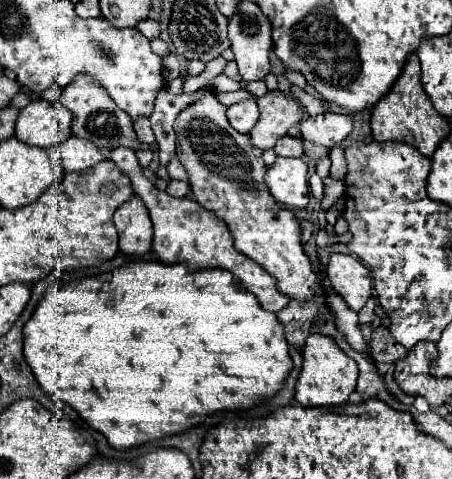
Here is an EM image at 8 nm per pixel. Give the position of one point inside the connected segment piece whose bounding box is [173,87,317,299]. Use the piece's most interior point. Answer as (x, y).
(225, 169)

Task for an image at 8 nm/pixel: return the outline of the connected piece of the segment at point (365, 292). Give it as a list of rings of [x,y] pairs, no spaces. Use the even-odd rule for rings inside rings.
[[[333,253],[325,273],[333,291],[337,291],[353,311],[359,311],[371,297],[371,273],[353,255]]]

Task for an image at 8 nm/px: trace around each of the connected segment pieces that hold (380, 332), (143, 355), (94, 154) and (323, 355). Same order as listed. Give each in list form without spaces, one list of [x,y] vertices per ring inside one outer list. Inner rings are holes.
[[[383,325],[377,327],[377,329],[373,329],[369,347],[371,347],[371,357],[377,363],[381,363],[381,361],[383,363],[395,363],[397,359],[401,359],[401,357],[407,355],[407,349],[401,347],[401,343],[397,343],[389,335],[389,329],[383,327]]]
[[[131,261],[109,273],[69,281],[61,287],[49,287],[43,293],[41,301],[37,303],[31,319],[23,327],[23,353],[37,383],[55,399],[69,403],[93,429],[103,433],[109,445],[115,449],[129,449],[129,447],[137,447],[147,441],[159,439],[163,435],[183,433],[191,429],[193,425],[199,425],[209,413],[215,413],[215,411],[257,405],[261,399],[273,397],[283,387],[283,381],[293,367],[291,357],[289,357],[289,345],[285,341],[281,323],[277,321],[275,313],[263,311],[261,305],[257,303],[257,297],[249,295],[249,291],[243,289],[243,285],[233,277],[233,273],[225,269],[191,271],[183,263],[167,265],[161,261]]]
[[[71,135],[65,143],[61,143],[57,147],[57,151],[61,155],[65,173],[69,173],[69,171],[83,171],[87,167],[97,165],[103,159],[103,155],[95,147],[95,143],[91,143],[89,139],[75,137],[75,135]]]
[[[319,333],[307,337],[301,355],[303,355],[303,365],[295,385],[295,401],[303,407],[343,405],[357,385],[357,363],[353,363],[353,359],[349,359],[333,339]]]

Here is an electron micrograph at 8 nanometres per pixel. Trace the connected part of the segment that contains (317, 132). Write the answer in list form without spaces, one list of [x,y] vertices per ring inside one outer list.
[[[321,113],[301,121],[301,135],[317,145],[333,147],[341,143],[353,129],[353,117],[343,113]]]

